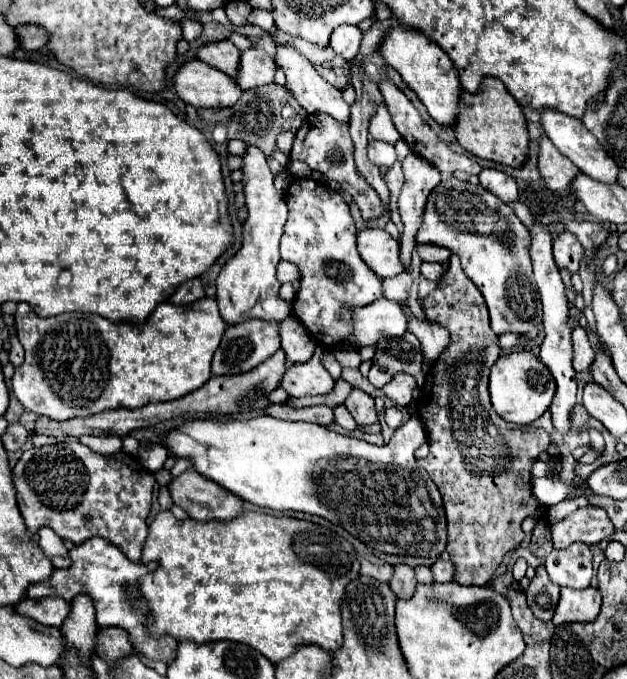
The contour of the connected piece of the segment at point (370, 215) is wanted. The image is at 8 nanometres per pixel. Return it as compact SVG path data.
M327 113L307 115L307 121L301 125L301 129L295 135L291 159L305 161L313 171L319 171L327 179L335 179L339 185L343 185L343 189L353 197L353 201L361 209L361 217L365 221L375 221L387 211L387 205L379 199L375 189L363 179L363 175L357 173L357 167L353 163L353 141L349 135L349 127L345 123L339 123L331 115Z

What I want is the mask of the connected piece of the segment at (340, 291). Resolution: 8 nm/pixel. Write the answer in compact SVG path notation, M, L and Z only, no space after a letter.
M293 179L287 193L285 193L285 201L287 201L287 207L289 207L289 219L285 223L285 231L283 231L283 237L281 237L281 259L289 259L293 263L297 263L297 267L301 269L301 289L293 301L293 317L313 335L313 339L325 347L325 349L339 349L339 347L345 347L345 345L353 345L353 347L359 347L355 345L355 339L353 339L353 319L351 319L351 309L355 307L365 307L365 305L371 305L373 301L381 299L383 297L383 285L381 285L381 279L363 263L359 251L357 251L357 227L355 227L355 221L351 217L351 211L349 211L349 205L345 203L345 199L337 193L337 191L331 191L327 185L321 185L319 181L315 179Z

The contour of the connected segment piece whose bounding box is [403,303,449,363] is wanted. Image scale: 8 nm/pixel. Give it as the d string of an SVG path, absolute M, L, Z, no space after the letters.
M407 303L405 305L405 311L409 315L409 331L417 335L417 339L421 341L421 347L423 347L423 357L433 363L437 359L437 355L445 349L445 343L449 343L449 331L445 331L441 325L433 325L429 321L417 321L411 313L409 313L409 307Z

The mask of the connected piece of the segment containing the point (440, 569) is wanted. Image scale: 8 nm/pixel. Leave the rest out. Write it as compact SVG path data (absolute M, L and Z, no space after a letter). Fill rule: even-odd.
M439 559L439 561L435 561L435 565L431 567L431 571L433 571L437 583L449 583L455 577L455 565L451 561Z

